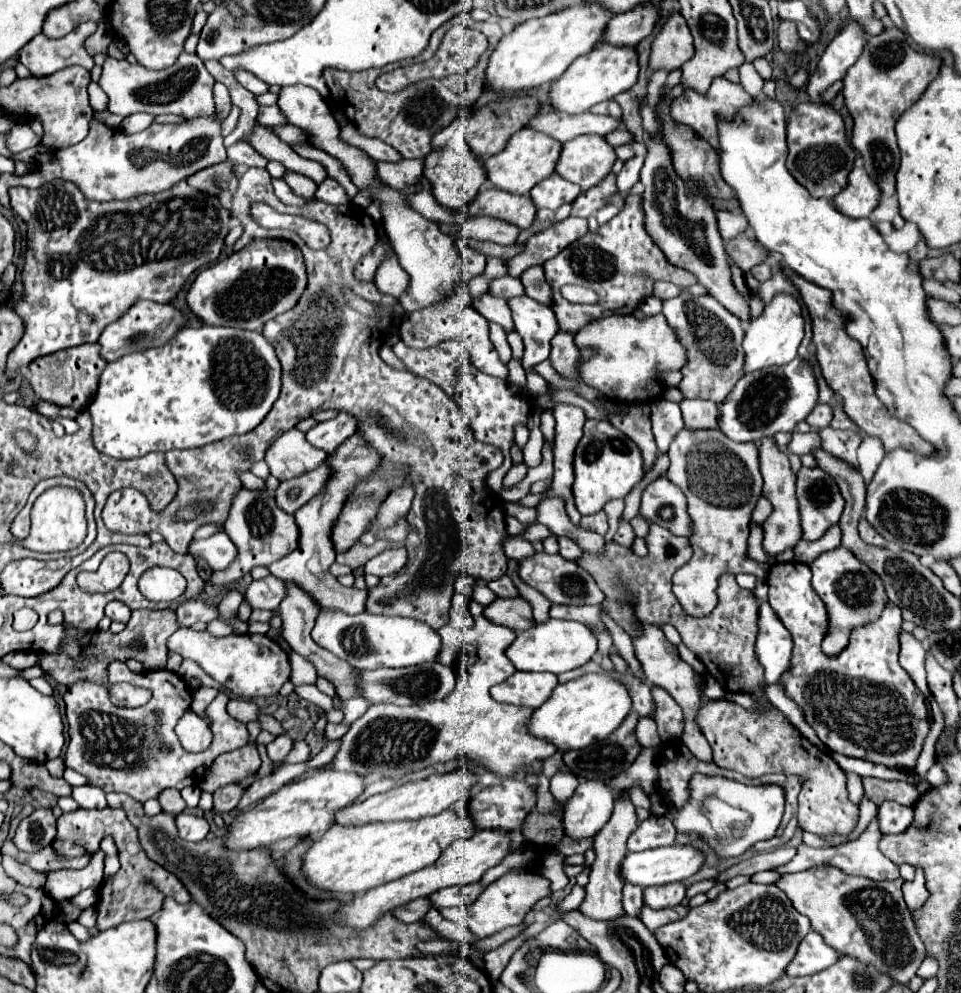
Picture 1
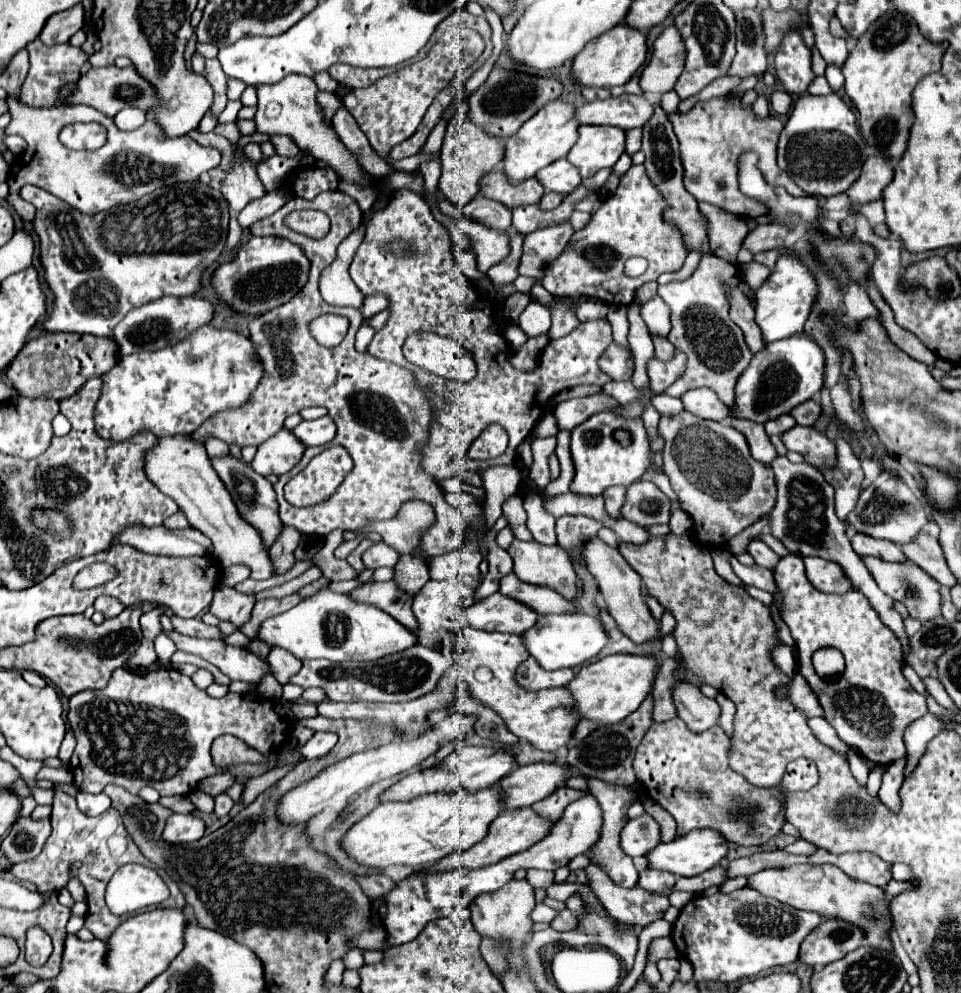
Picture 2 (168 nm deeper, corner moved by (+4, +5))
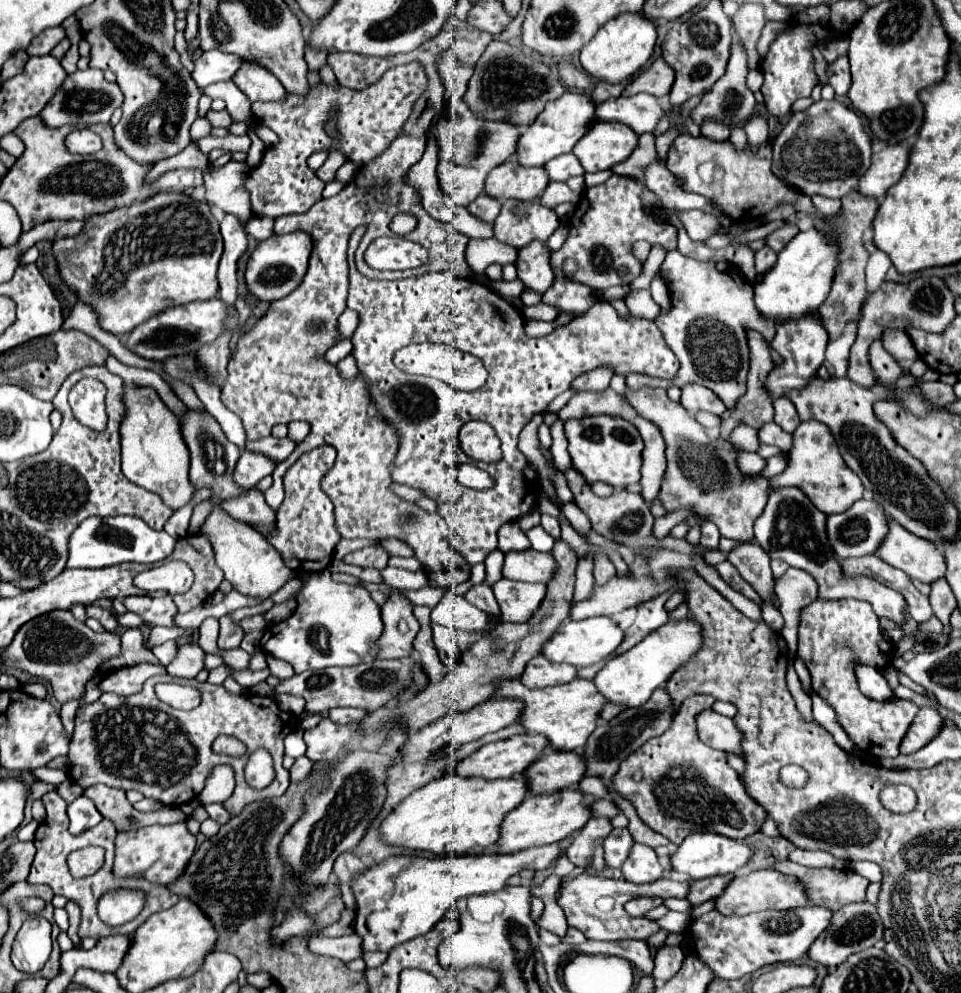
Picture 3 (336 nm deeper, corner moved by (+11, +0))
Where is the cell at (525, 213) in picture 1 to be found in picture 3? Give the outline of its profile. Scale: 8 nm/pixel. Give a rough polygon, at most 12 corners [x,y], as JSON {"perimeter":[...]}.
{"perimeter":[[511,156],[493,168],[485,192],[535,200],[549,184],[545,168],[523,168]]}

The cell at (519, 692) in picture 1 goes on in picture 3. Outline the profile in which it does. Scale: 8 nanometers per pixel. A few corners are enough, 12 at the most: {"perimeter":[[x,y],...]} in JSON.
{"perimeter":[[531,660],[521,676],[527,688],[567,684],[577,676],[571,664]]}

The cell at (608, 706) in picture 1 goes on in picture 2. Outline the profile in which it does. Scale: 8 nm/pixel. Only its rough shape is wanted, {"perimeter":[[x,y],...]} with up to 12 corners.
{"perimeter":[[610,655],[566,685],[574,715],[620,723],[650,693],[654,659]]}

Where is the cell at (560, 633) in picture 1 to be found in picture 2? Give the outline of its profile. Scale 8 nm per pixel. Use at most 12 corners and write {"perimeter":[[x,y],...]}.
{"perimeter":[[540,615],[522,633],[548,671],[598,655],[608,635],[590,615]]}

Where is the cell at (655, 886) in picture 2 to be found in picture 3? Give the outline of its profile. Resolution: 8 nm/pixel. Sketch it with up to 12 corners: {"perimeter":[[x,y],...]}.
{"perimeter":[[633,844],[621,866],[633,884],[655,882],[663,868],[651,846]]}

